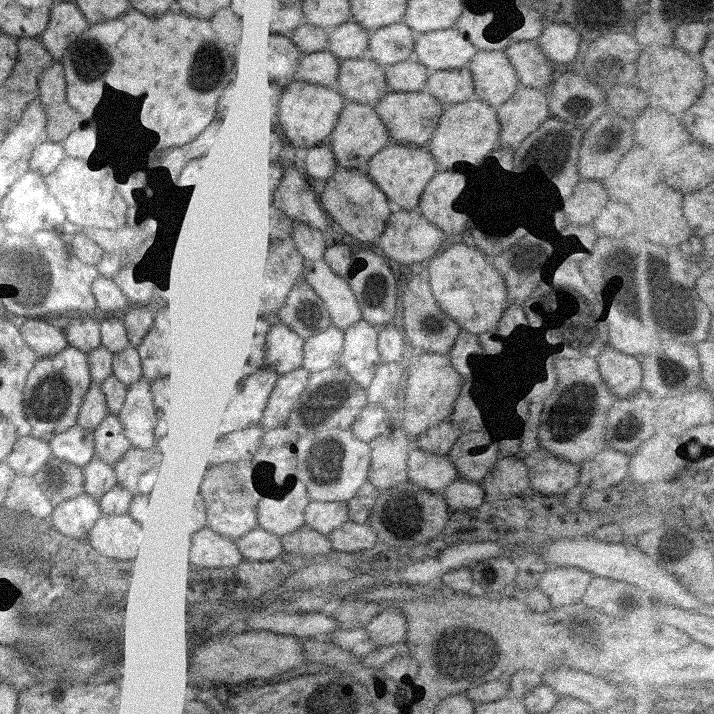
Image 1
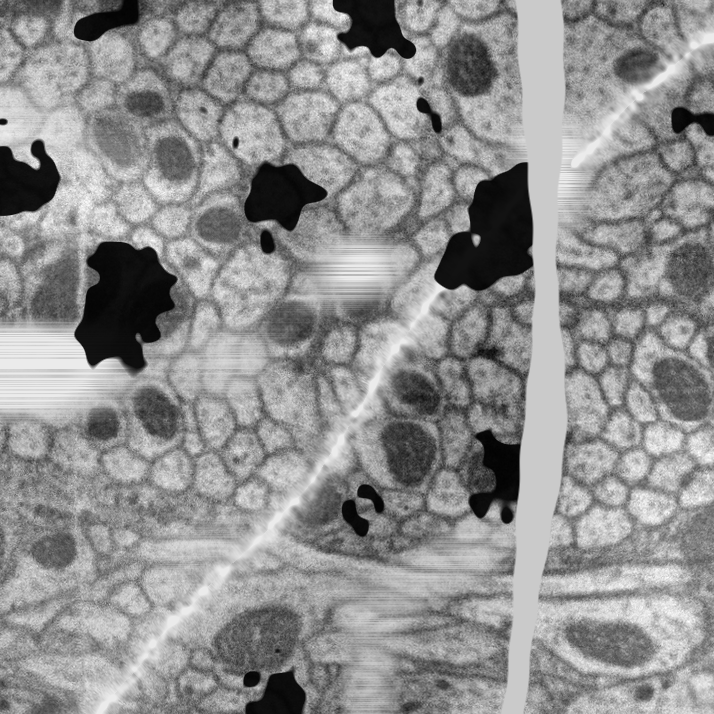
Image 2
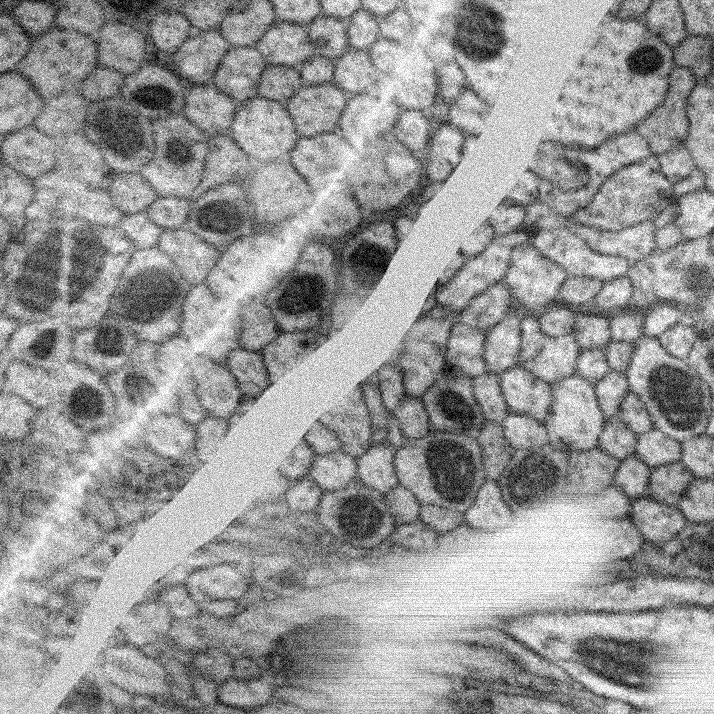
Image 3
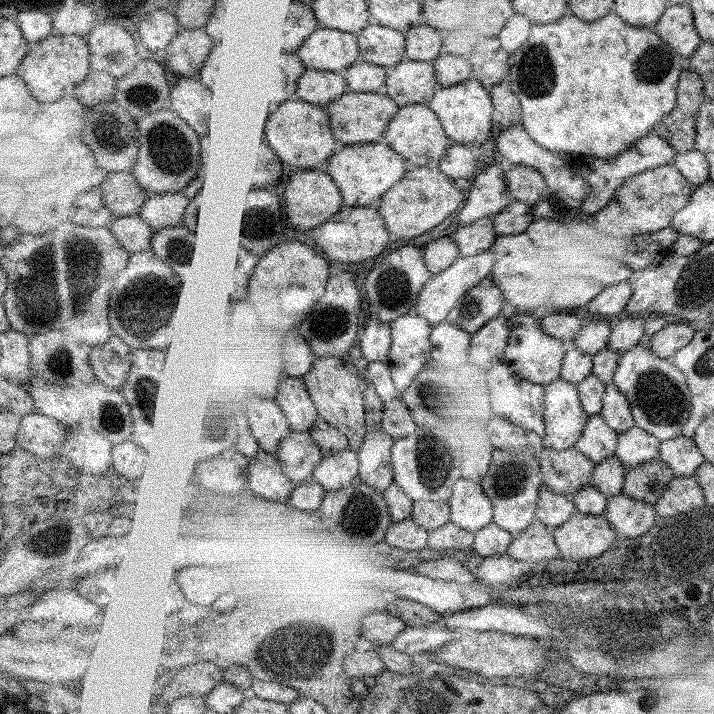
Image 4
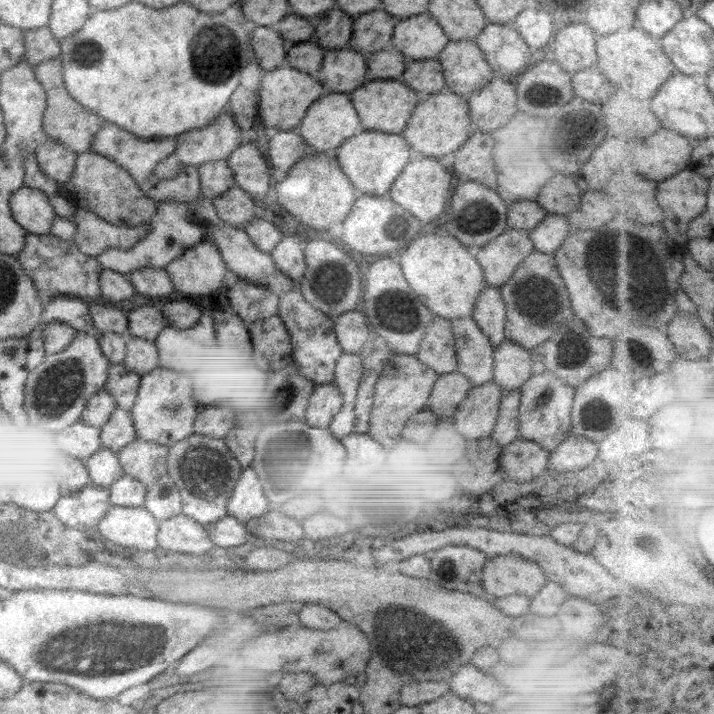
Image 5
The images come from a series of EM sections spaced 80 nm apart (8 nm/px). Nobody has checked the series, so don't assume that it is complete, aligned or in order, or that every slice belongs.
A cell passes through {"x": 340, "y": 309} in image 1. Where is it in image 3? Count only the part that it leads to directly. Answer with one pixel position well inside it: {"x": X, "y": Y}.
{"x": 479, "y": 274}

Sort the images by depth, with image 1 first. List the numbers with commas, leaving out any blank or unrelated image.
1, 4, 2, 3, 5

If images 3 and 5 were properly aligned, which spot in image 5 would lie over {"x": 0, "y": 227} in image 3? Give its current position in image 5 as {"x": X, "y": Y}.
{"x": 689, "y": 234}

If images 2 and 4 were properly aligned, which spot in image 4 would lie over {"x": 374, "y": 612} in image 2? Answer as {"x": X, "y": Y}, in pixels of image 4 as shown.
{"x": 409, "y": 623}

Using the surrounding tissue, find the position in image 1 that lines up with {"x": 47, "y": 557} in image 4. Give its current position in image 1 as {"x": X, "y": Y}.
{"x": 674, "y": 564}

